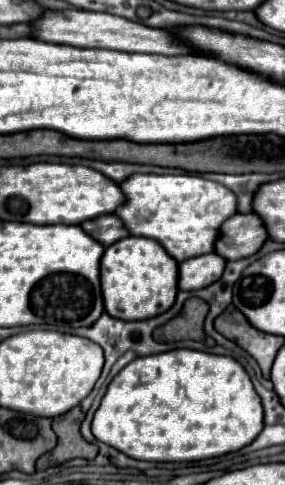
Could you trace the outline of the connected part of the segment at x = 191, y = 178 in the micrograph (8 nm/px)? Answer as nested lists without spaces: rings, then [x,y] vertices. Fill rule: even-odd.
[[[134,174],[120,183],[128,201],[116,211],[130,235],[156,239],[178,263],[214,251],[222,223],[236,213],[238,199],[222,183],[192,174]]]

